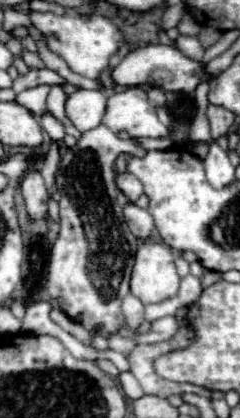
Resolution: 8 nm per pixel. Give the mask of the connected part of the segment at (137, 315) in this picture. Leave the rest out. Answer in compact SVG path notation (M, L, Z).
M127 295L123 299L123 313L125 313L125 323L131 327L131 329L137 329L141 323L143 323L143 311L145 311L145 305L135 297L135 295Z

